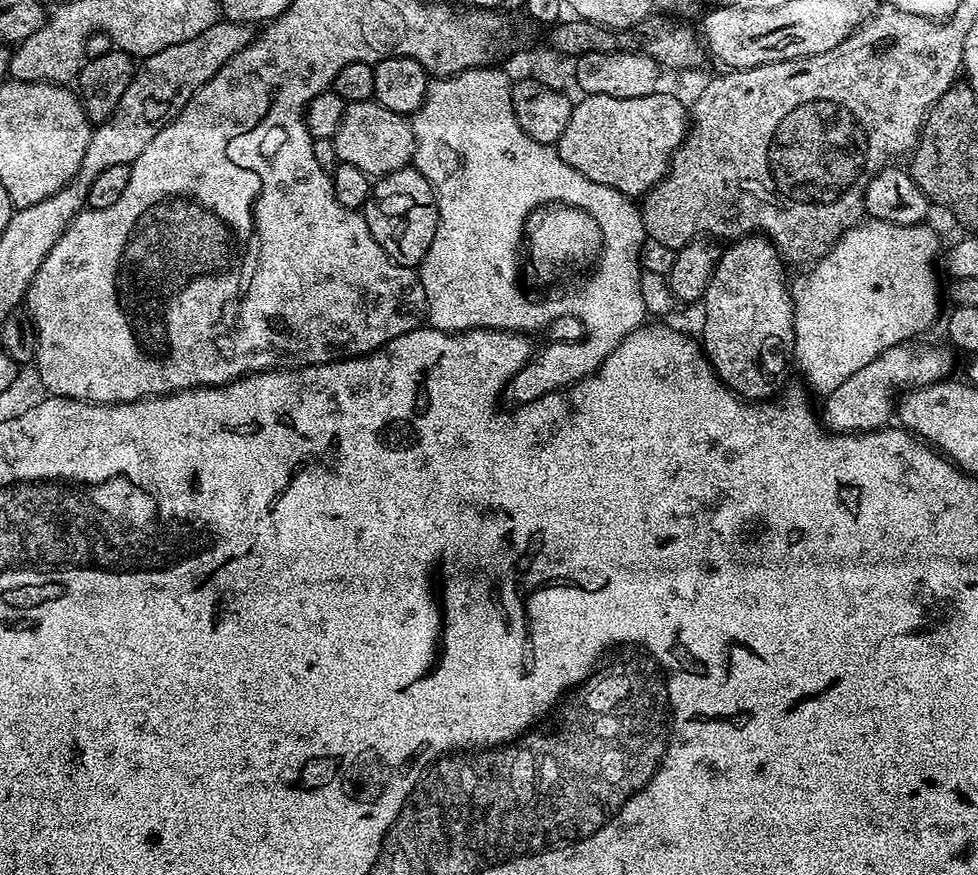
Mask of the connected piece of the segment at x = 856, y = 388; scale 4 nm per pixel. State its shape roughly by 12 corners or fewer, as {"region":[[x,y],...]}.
{"region":[[908,348],[878,354],[827,393],[833,433],[874,432],[894,416],[892,388],[953,375],[953,353]]}

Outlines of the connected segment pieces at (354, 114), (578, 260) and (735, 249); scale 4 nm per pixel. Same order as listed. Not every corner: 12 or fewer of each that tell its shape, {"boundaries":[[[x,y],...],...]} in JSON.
{"boundaries":[[[348,104],[332,141],[369,178],[409,167],[409,117]],[[564,198],[530,206],[516,242],[528,306],[612,272],[602,222]],[[768,237],[721,251],[704,355],[748,402],[794,364],[785,261]]]}

